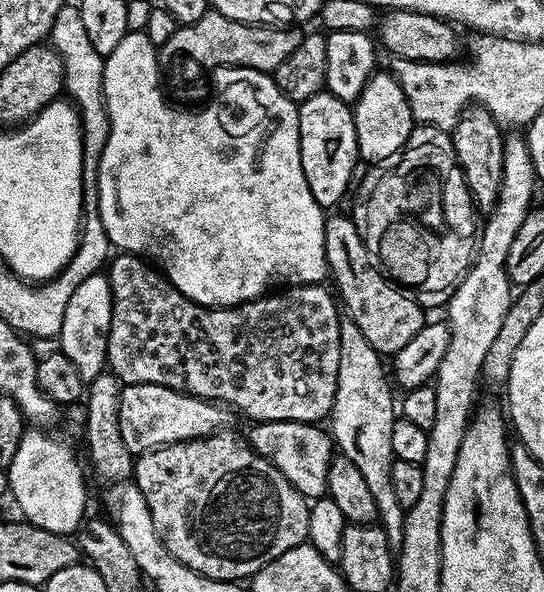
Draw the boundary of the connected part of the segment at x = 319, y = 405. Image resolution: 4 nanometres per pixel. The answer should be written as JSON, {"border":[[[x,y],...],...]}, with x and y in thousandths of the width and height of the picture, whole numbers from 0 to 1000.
{"border":[[[246,429],[213,431],[202,441],[193,465],[204,480],[204,495],[208,497],[200,584],[197,586],[197,622],[226,649],[287,649],[289,652],[316,655],[327,662],[340,662],[347,669],[364,669],[369,676],[401,679],[425,693],[434,689],[443,701],[456,703],[461,713],[537,709],[555,716],[577,716],[599,711],[607,704],[608,688],[616,677],[616,660],[619,659],[619,611],[627,591],[627,571],[623,569],[627,520],[618,502],[607,492],[601,495],[594,480],[528,483],[518,490],[500,492],[493,498],[474,500],[469,507],[438,514],[432,520],[379,520],[347,503],[340,503],[340,497],[333,497],[320,486],[298,458],[287,456],[268,438]]]}

